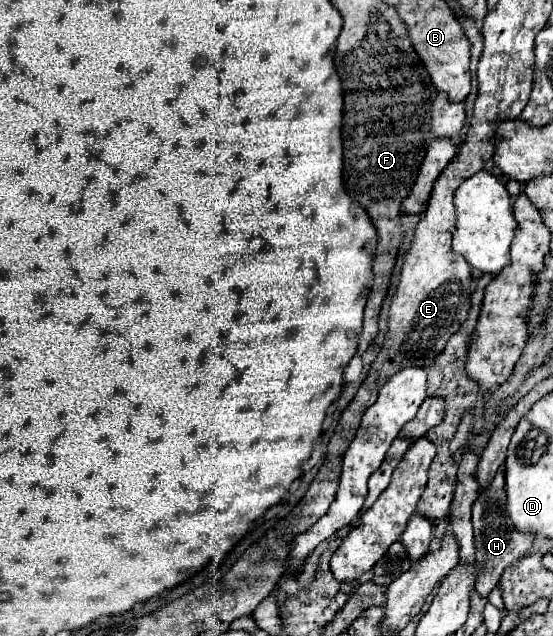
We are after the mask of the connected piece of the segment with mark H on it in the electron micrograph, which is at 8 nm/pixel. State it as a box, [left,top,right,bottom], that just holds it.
[472,468,534,596]

